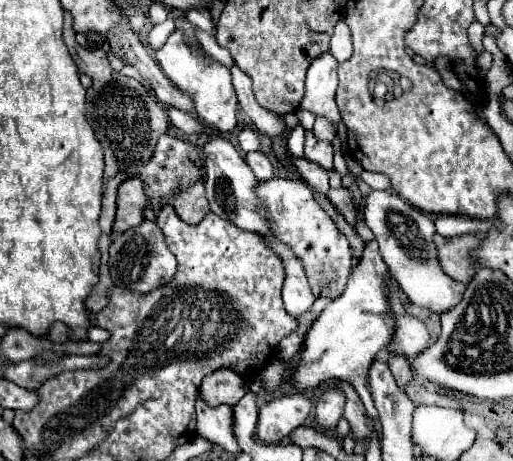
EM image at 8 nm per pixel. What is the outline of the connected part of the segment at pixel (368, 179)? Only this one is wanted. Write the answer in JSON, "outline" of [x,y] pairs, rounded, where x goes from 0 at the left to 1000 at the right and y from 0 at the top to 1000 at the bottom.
{"outline":[[[704,371],[700,380],[723,410],[758,410],[762,397],[758,397],[758,384],[743,380],[743,375],[715,375],[715,371]]]}

